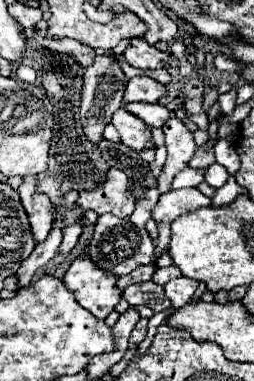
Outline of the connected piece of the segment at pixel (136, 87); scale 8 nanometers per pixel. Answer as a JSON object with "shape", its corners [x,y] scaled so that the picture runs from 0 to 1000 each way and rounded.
{"shape":[[[531,199],[508,210],[492,231],[484,268],[626,268],[650,252],[657,231],[634,215],[587,199]]]}

